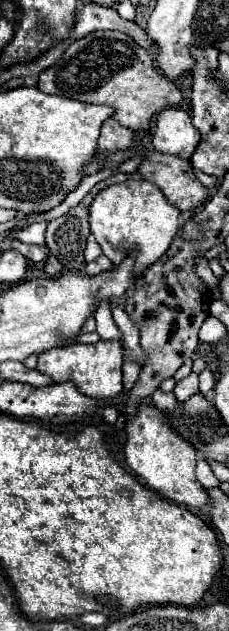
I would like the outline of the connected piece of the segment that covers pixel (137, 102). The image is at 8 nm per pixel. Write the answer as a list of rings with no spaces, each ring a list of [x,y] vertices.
[[[95,31],[73,41],[63,57],[39,75],[37,87],[43,93],[109,105],[117,109],[115,119],[133,131],[147,131],[149,121],[157,111],[179,105],[183,99],[181,89],[153,63],[149,51],[119,31]]]

